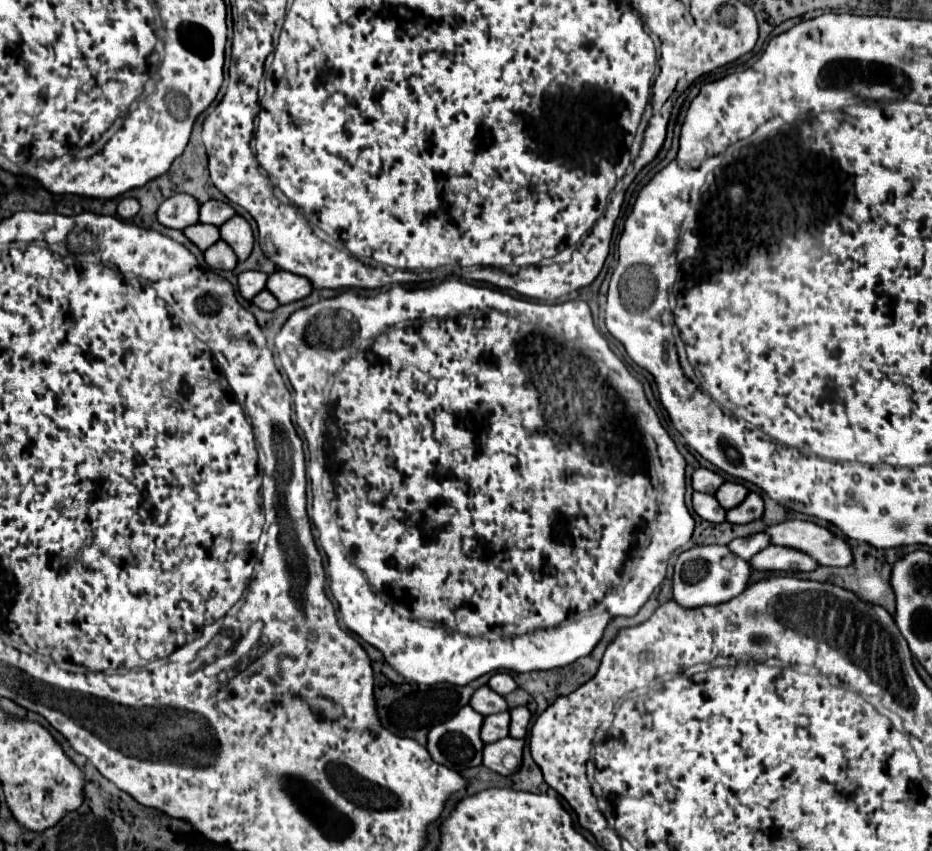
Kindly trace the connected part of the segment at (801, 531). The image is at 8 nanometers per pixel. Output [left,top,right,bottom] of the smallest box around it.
[765,520,853,566]

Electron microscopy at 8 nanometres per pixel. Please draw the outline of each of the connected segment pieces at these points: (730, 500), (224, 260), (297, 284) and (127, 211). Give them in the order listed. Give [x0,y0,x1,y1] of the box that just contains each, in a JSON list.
[[715,482,747,510],[203,240,237,270],[265,270,313,304],[117,198,139,220]]

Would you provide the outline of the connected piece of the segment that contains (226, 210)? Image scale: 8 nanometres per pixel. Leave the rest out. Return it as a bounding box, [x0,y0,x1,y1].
[199,200,235,226]

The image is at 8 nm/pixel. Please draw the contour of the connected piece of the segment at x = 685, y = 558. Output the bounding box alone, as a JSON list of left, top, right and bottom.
[673,546,749,608]

